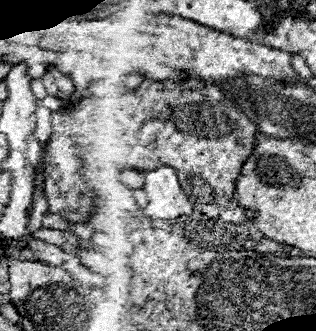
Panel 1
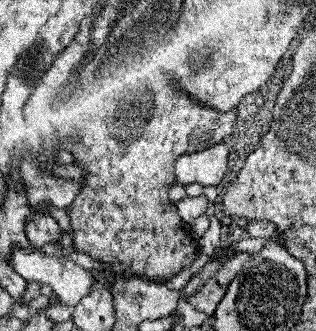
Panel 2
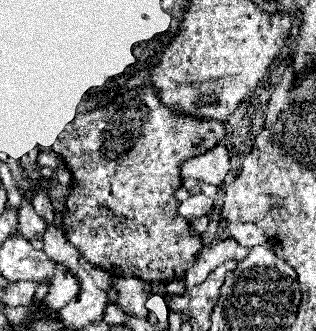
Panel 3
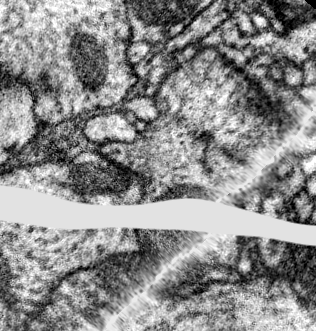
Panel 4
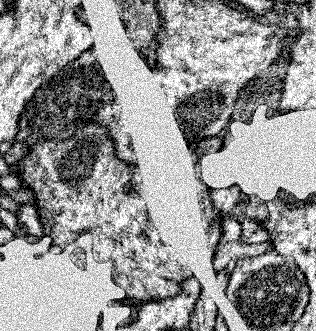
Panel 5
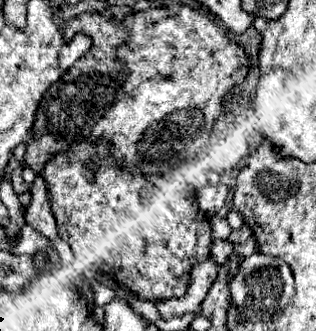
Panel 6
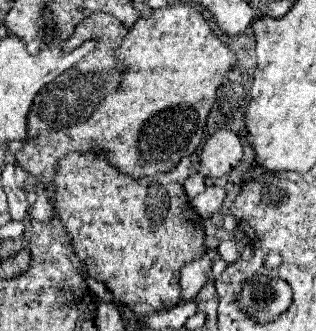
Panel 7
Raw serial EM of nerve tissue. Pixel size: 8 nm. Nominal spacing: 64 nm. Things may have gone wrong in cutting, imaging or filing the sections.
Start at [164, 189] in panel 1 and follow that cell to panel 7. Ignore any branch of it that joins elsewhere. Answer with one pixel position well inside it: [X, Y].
[222, 151]

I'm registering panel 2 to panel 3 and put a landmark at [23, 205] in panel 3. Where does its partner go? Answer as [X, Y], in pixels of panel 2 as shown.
[25, 205]

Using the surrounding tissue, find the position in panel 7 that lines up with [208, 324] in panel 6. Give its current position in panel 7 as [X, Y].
[200, 324]

